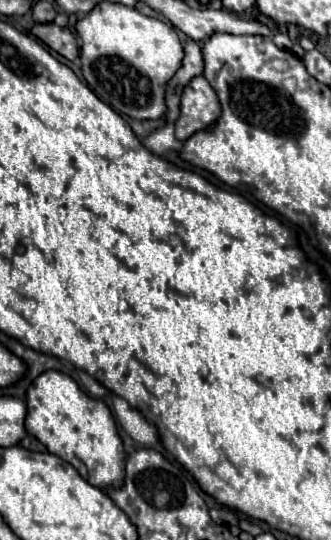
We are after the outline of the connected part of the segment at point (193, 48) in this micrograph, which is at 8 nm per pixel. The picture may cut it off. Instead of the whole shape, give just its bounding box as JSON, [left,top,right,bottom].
[166,41,204,123]

